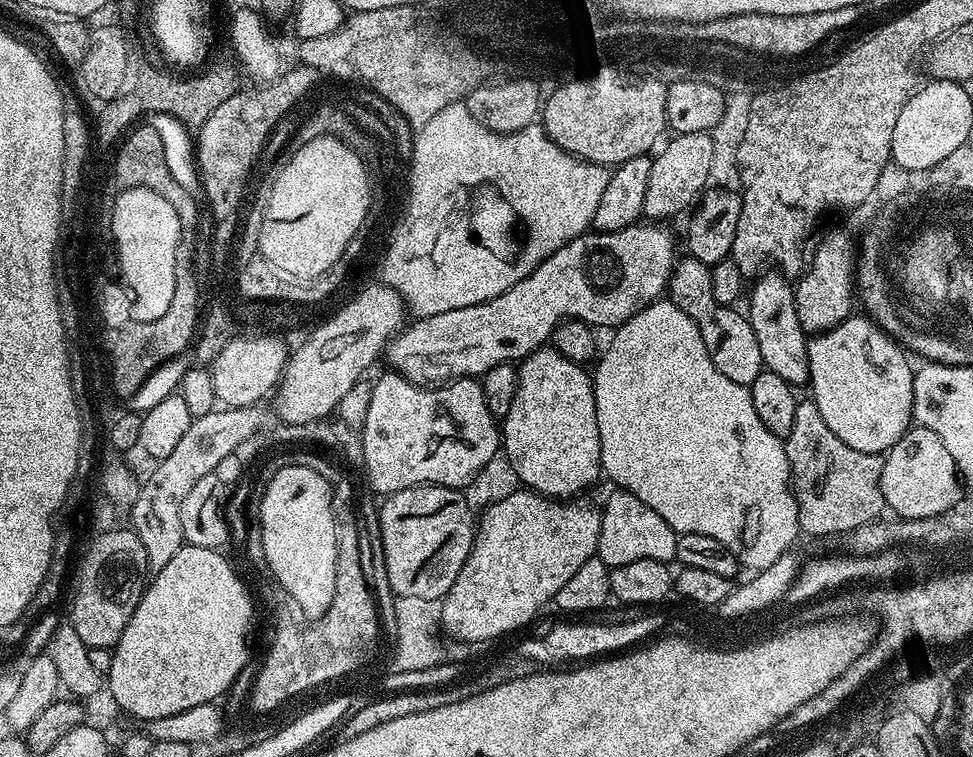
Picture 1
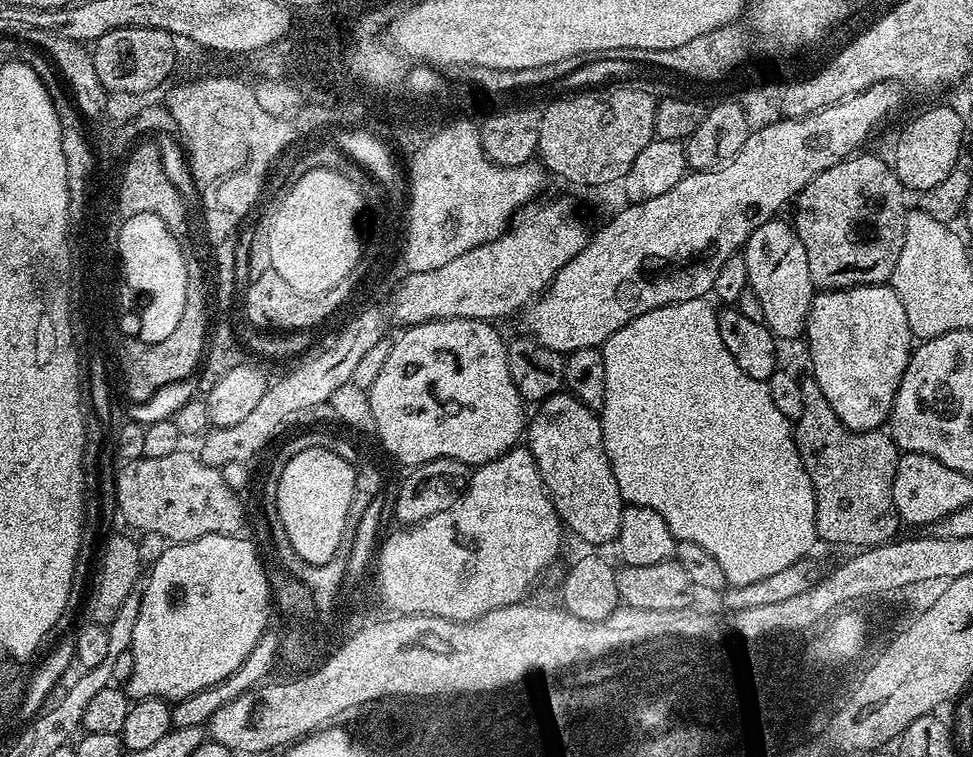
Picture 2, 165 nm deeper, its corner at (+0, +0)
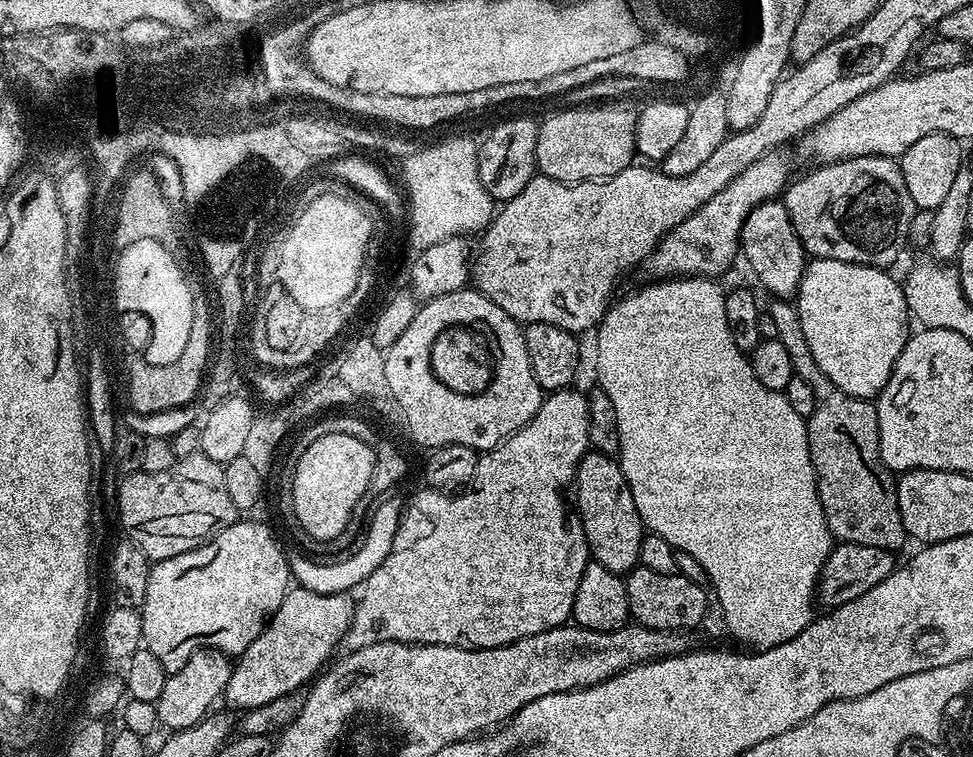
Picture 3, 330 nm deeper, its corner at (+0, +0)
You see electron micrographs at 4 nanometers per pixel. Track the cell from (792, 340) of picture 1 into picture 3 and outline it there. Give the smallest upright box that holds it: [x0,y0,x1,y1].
[740,199,806,297]

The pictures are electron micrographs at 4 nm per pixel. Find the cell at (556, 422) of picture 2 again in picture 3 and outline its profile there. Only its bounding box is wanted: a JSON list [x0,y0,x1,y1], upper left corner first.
[574,450,646,574]

